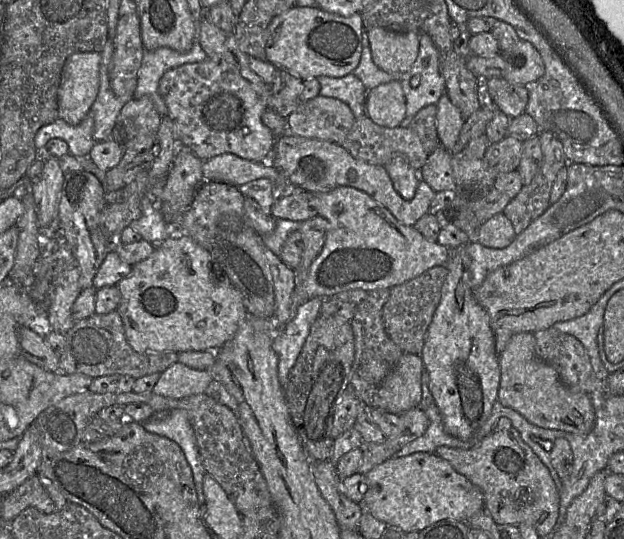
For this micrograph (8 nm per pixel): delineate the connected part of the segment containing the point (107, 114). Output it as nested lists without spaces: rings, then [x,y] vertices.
[[[108,37],[104,49],[100,53],[99,92],[89,113],[94,119],[93,138],[96,143],[112,139],[118,116],[128,102],[127,99],[116,96],[110,87],[109,66],[112,62],[113,51],[113,40]]]

